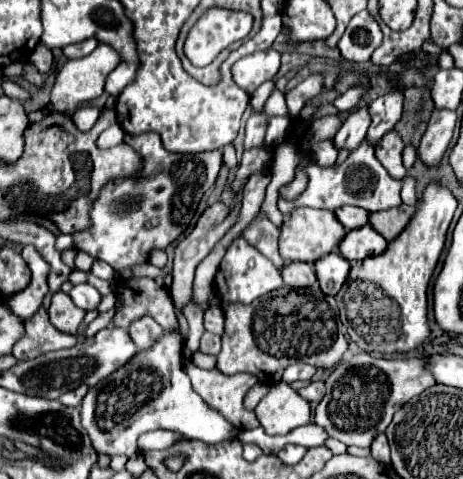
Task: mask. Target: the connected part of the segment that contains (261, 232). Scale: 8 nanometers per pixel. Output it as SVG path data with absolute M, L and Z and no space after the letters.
M256 219L246 229L244 239L250 241L256 249L260 249L260 253L264 253L268 259L272 259L282 269L282 265L288 265L288 259L282 259L278 253L278 235L280 235L280 229L272 221Z

